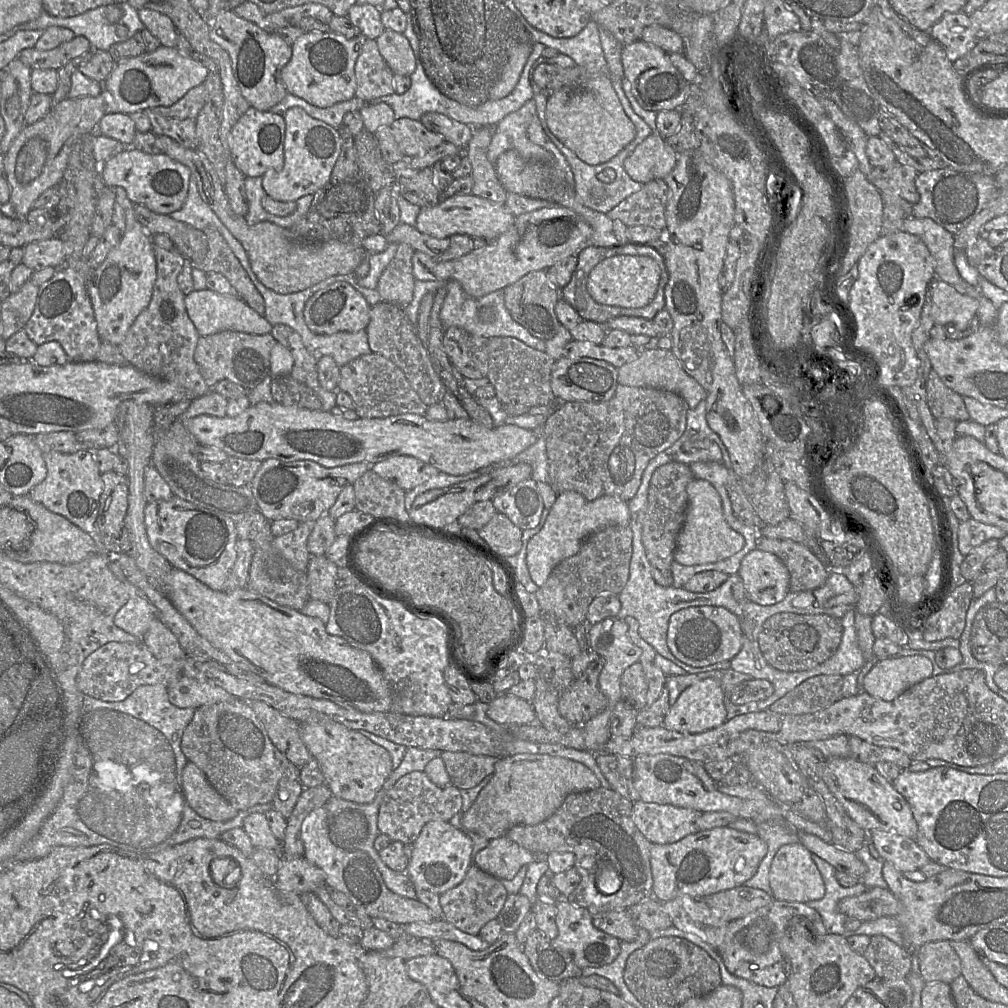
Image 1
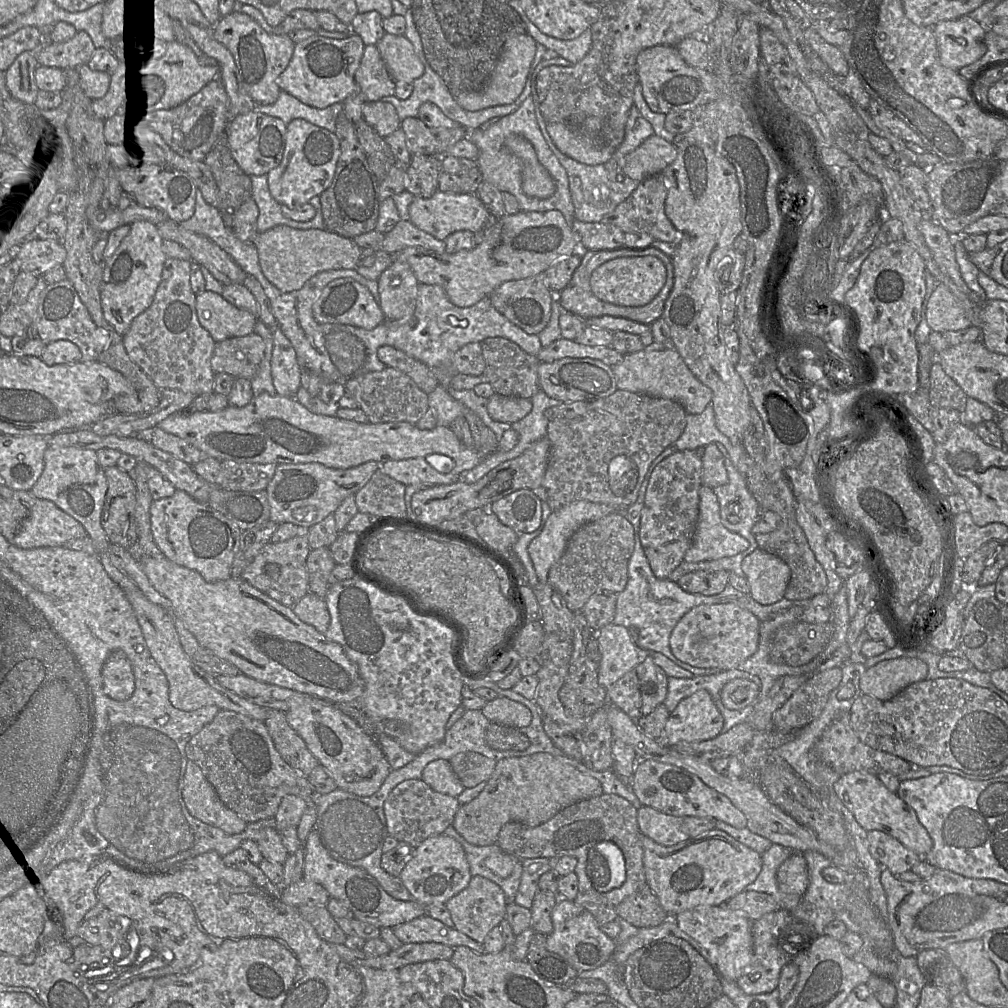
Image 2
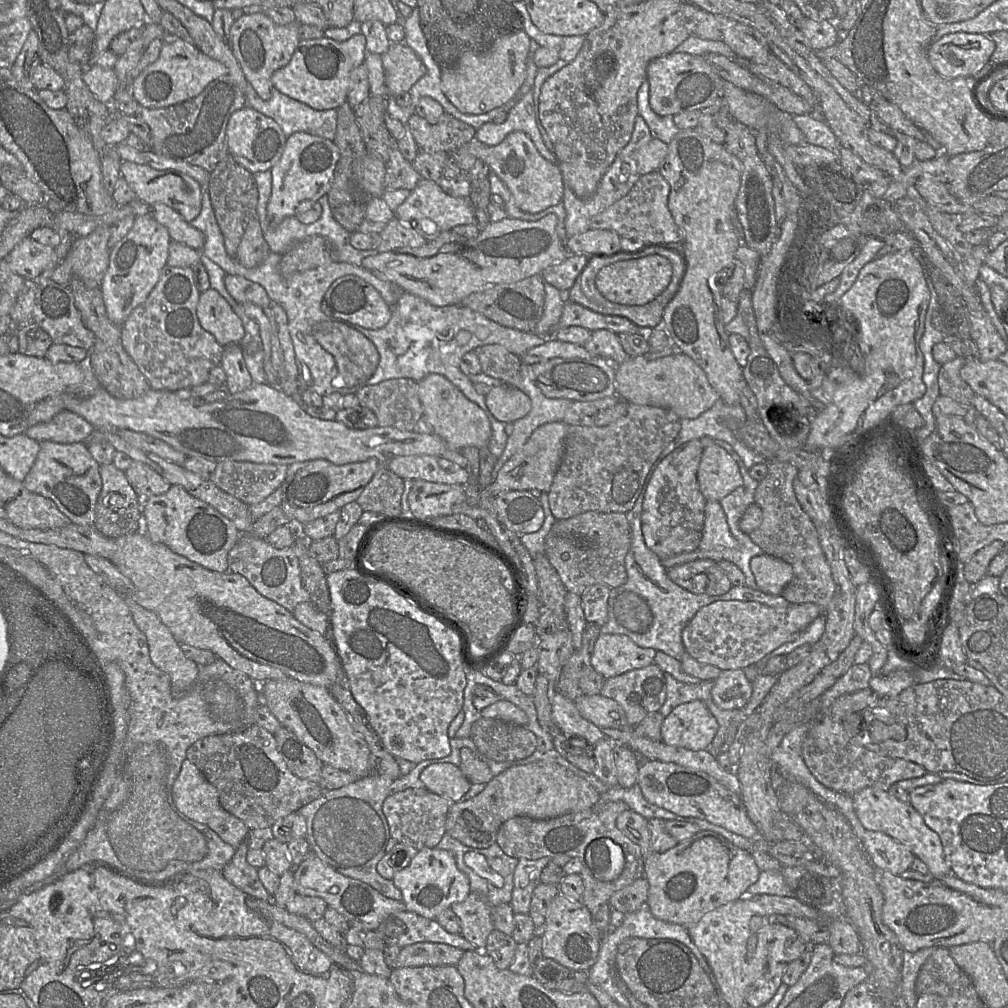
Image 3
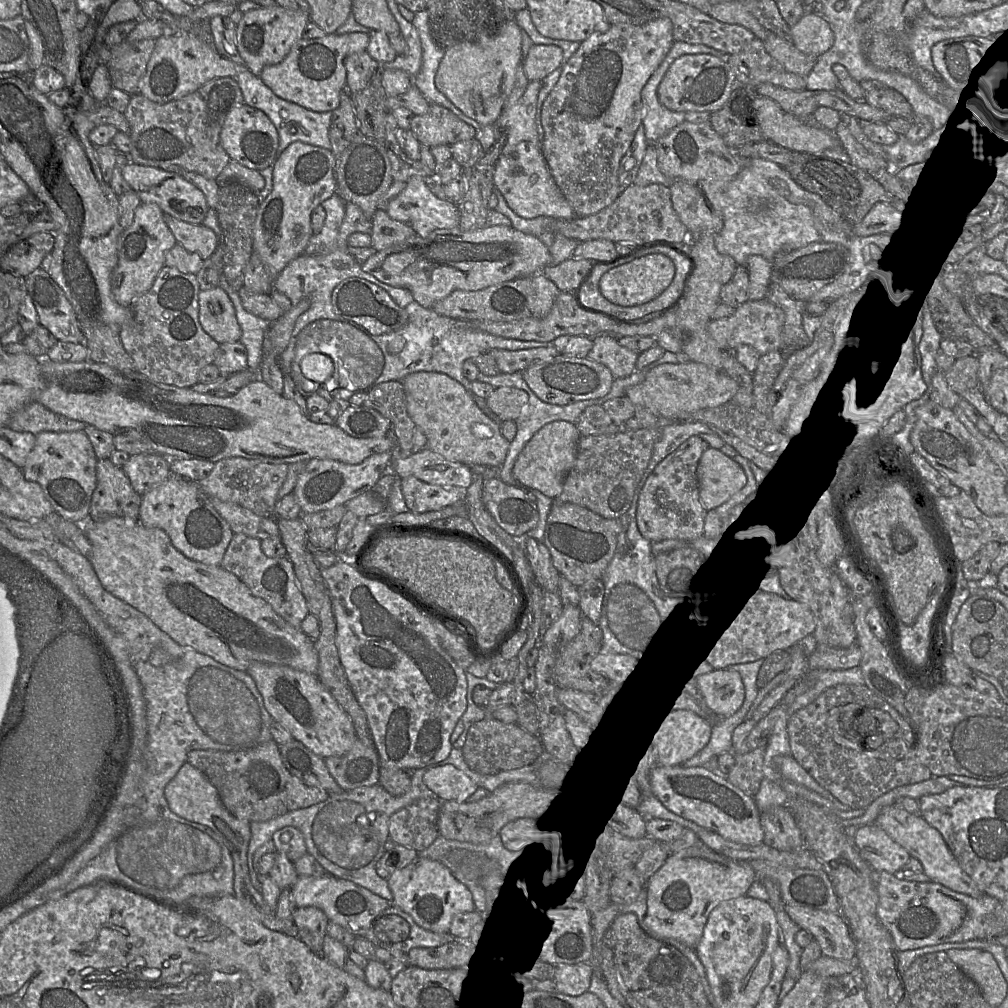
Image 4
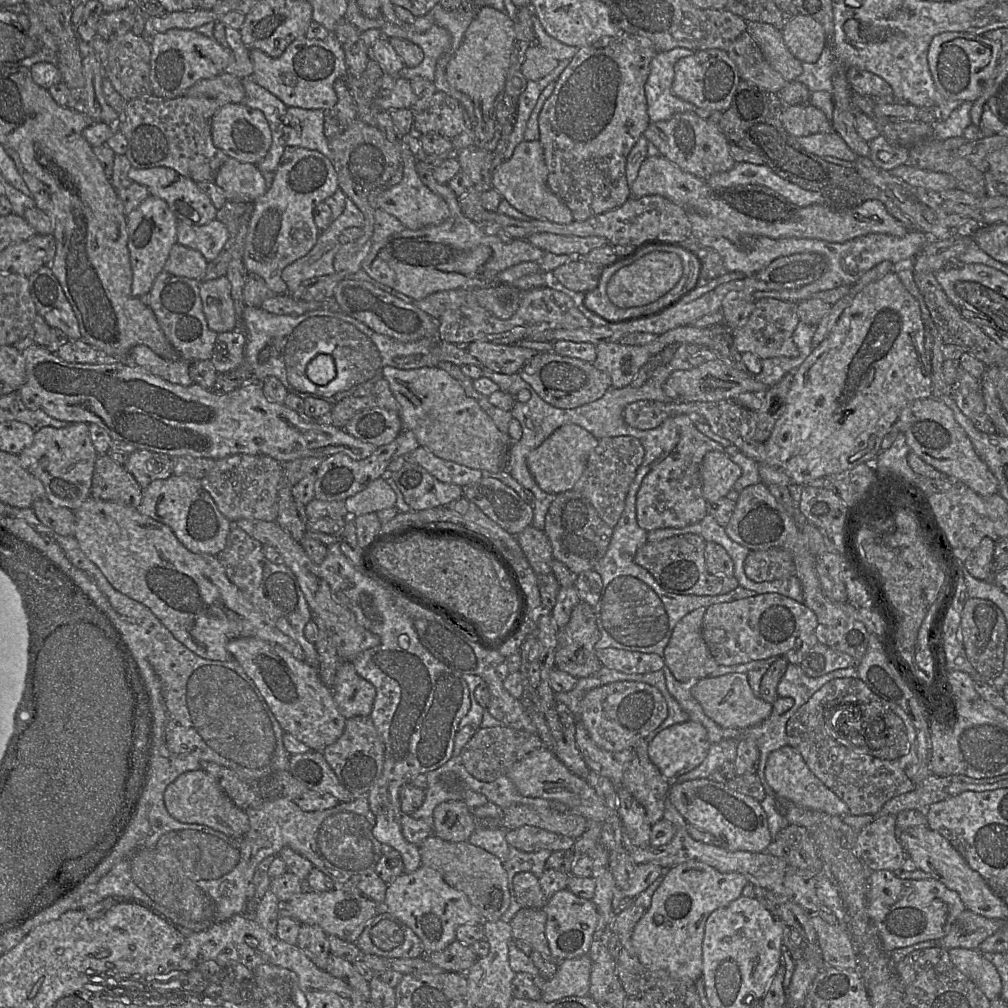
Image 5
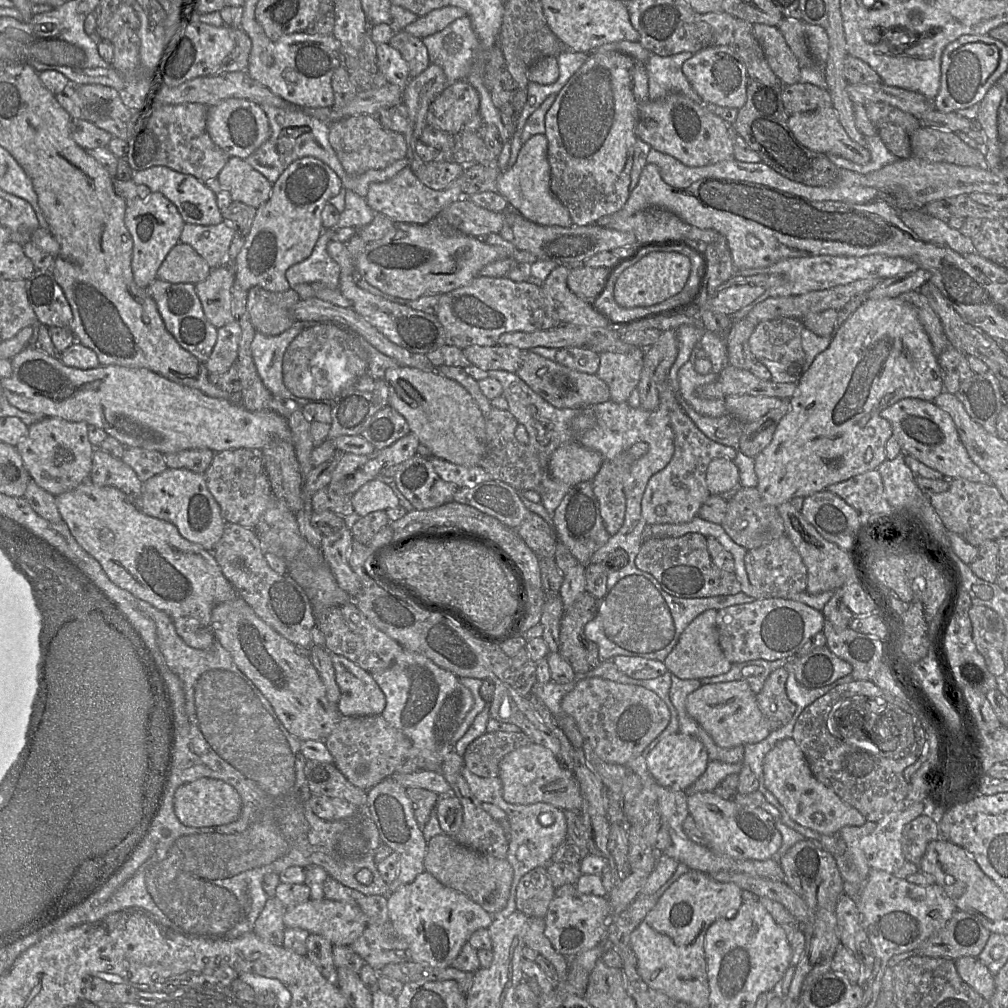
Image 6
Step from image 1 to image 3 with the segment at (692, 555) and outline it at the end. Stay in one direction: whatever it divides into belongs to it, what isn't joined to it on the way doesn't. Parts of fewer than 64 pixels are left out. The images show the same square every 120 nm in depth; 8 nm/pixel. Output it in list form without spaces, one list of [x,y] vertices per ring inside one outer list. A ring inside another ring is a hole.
[[[707,501],[704,511],[704,526],[698,550],[736,548],[738,542],[729,529],[720,502]]]

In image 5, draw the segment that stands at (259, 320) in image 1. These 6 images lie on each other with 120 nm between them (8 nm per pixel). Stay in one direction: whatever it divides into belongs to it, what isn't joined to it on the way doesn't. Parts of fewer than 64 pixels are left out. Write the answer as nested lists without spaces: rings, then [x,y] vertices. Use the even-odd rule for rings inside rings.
[[[226,275],[200,281],[199,293],[208,327],[216,333],[237,329],[238,321],[231,295],[231,284]]]

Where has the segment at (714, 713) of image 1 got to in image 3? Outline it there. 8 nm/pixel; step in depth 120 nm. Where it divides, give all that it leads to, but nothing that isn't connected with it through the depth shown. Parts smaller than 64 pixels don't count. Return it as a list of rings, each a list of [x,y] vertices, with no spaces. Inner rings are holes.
[[[700,700],[675,707],[664,718],[661,741],[693,751],[708,750],[718,731],[718,722]]]

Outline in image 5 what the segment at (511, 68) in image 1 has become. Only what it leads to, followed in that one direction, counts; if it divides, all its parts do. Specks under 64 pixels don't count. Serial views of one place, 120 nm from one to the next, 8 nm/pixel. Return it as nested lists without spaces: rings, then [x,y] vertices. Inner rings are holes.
[[[482,7],[467,28],[459,47],[446,66],[446,79],[456,90],[468,95],[474,106],[474,131],[482,143],[489,142],[497,130],[495,101],[504,91],[510,58],[514,48],[514,22],[506,12]]]

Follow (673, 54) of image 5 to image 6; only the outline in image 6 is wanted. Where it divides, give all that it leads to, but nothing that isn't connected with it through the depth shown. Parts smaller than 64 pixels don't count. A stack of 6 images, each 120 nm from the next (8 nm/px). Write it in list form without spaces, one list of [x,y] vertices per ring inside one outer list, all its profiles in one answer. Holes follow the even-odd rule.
[[[680,52],[666,57],[650,55],[646,63],[649,100],[657,100],[670,93],[681,93],[698,105],[706,103],[695,92],[682,71],[683,63],[692,56],[691,52]]]

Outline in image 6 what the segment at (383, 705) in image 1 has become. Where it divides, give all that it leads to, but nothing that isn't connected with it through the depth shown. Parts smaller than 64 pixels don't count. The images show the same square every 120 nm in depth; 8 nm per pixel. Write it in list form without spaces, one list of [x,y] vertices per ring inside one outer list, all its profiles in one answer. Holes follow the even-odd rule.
[[[88,479],[73,490],[57,495],[55,499],[62,520],[73,537],[100,563],[114,584],[165,612],[188,646],[206,650],[213,645],[215,636],[211,615],[214,606],[238,596],[213,552],[185,539],[174,524],[144,514],[136,502],[115,487],[97,486]]]

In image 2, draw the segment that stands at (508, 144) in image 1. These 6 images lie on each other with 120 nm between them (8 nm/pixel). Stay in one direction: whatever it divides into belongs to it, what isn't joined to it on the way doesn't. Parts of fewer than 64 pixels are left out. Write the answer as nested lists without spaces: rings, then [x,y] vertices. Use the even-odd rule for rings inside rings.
[[[531,95],[527,97],[520,107],[513,113],[497,119],[486,129],[476,129],[468,131],[468,138],[476,144],[479,150],[477,157],[478,168],[480,169],[483,181],[494,185],[501,192],[509,192],[514,195],[519,203],[521,211],[546,212],[550,210],[560,211],[566,222],[571,225],[574,216],[574,205],[572,203],[568,175],[558,158],[549,148],[545,141],[536,120],[535,108]],[[512,134],[521,135],[533,145],[539,162],[548,170],[556,184],[555,193],[549,198],[539,199],[527,196],[522,190],[522,170],[521,160],[510,153],[505,147],[505,139]]]

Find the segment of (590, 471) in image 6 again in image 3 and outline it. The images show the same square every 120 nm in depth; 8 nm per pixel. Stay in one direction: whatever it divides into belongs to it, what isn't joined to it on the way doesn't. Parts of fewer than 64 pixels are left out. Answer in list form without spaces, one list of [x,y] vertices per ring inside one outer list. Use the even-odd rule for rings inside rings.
[[[563,421],[546,423],[534,430],[525,444],[498,471],[490,485],[490,493],[497,496],[509,491],[532,489],[547,493],[562,459],[566,434],[567,425]]]

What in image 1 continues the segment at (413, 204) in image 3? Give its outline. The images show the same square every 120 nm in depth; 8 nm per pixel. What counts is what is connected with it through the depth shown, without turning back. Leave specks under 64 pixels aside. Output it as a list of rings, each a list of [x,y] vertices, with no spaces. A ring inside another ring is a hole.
[[[454,195],[442,198],[436,205],[421,207],[416,219],[416,229],[421,233],[443,239],[455,234],[493,241],[504,233],[515,221],[515,216],[503,204],[489,199],[469,195]]]

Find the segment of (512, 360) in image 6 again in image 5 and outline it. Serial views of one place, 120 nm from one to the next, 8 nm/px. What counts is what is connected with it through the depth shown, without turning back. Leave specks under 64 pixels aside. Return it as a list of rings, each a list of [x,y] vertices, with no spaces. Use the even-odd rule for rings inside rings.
[[[474,341],[467,345],[468,352],[491,371],[512,375],[519,373],[539,352],[516,344],[493,344]]]

